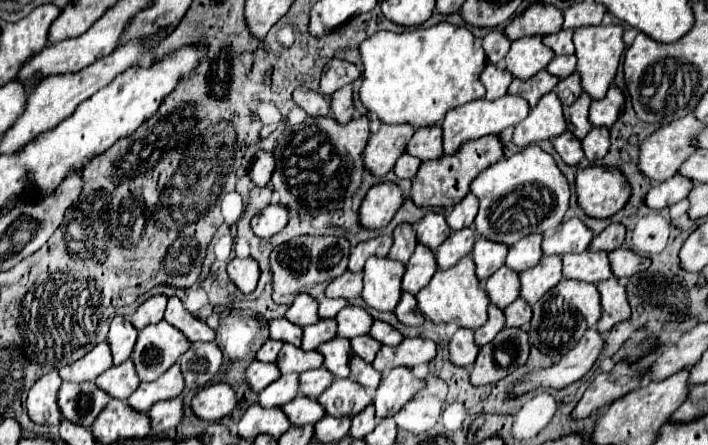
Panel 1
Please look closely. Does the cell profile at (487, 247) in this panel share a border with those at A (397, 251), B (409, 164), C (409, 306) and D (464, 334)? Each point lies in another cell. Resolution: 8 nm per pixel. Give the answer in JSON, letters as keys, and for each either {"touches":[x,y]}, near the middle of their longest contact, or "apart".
{"A":"apart","B":"apart","C":"apart","D":"apart"}

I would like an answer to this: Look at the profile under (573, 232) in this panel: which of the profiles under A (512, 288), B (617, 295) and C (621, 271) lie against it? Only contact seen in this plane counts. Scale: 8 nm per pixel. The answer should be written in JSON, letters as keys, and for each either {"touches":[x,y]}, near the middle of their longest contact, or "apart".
{"A":"apart","B":"apart","C":"apart"}

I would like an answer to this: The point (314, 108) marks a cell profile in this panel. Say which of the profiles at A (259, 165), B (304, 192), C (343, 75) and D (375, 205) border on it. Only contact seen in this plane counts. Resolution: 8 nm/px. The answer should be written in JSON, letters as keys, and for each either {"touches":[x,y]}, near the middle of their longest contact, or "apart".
{"A":"apart","B":{"touches":[319,115]},"C":{"touches":[323,93]},"D":"apart"}

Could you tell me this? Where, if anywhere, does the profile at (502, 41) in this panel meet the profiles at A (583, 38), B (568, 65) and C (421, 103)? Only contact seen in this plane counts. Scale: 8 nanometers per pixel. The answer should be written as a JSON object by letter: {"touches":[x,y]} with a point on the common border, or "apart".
{"A":"apart","B":"apart","C":{"touches":[484,52]}}

